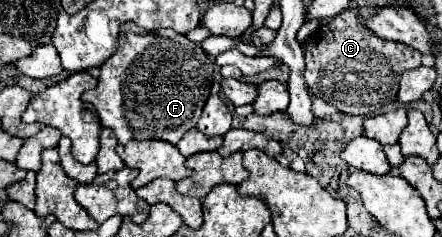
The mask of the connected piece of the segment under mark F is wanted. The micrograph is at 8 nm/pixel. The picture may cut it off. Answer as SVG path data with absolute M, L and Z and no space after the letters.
M125 22L119 32L117 52L101 66L97 78L97 88L81 96L83 102L95 106L99 122L103 128L111 128L121 144L129 140L165 140L177 144L183 134L197 126L201 110L209 98L209 88L213 84L213 62L203 52L203 48L175 30L147 32L137 24Z

